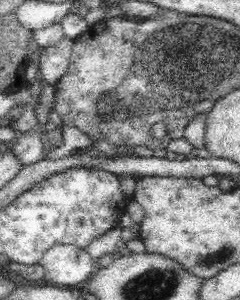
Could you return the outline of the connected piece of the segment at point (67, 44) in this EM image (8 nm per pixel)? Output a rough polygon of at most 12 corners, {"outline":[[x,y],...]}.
{"outline":[[74,41],[59,43],[37,54],[39,76],[56,85],[67,71]]}

